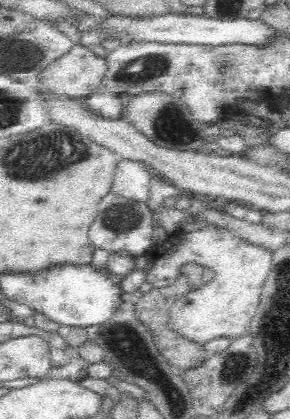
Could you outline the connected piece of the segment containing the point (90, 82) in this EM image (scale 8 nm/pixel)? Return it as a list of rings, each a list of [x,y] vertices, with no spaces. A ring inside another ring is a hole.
[[[79,44],[38,75],[37,88],[44,92],[88,97],[102,89],[108,71],[107,56],[100,57]]]

